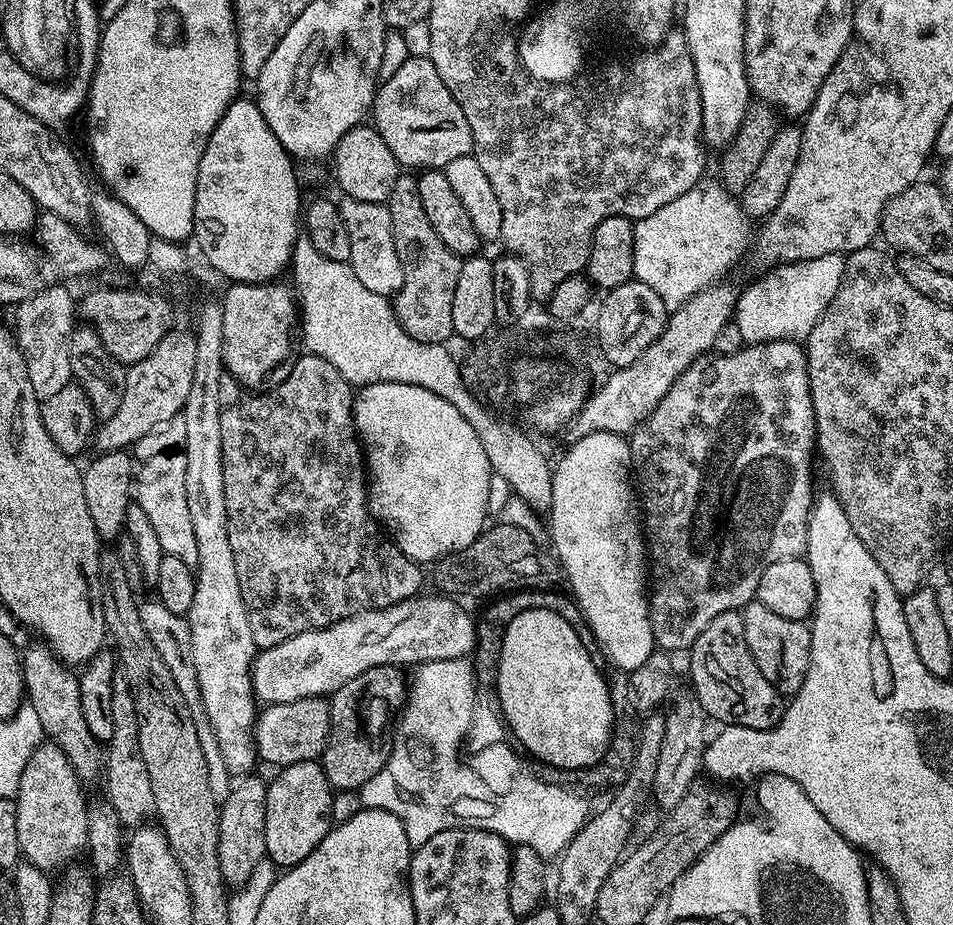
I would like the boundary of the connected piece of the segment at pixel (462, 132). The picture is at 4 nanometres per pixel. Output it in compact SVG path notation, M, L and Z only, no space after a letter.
M408 56L387 76L377 87L370 120L401 166L408 170L443 170L454 158L473 155L470 122L434 70L432 60Z

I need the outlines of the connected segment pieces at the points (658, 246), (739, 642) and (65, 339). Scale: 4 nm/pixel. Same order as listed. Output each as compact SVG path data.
M719 179L699 180L693 188L686 190L686 194L674 198L674 202L666 202L666 206L654 210L654 214L639 217L635 221L632 275L635 279L646 282L646 286L650 286L650 290L654 290L658 298L662 298L662 302L669 310L681 308L691 296L727 277L724 275L743 258L744 251L747 248L749 251L753 247L754 224L753 228L752 224L753 221L744 213L737 197L727 192Z
M739 611L723 612L698 634L690 649L688 668L692 671L692 688L705 713L721 725L737 724L751 728L774 728L786 707L785 697L762 678L762 670L746 646L746 630L742 630Z
M51 284L49 288L21 300L14 308L17 316L14 335L26 358L34 394L42 402L58 394L58 390L62 390L62 386L66 386L72 380L68 347L74 321L78 316L78 304L75 299L72 301L72 296L66 289L64 284Z

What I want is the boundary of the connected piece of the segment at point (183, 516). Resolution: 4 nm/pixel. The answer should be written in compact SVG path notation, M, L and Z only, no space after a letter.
M162 451L139 465L134 476L134 500L146 510L146 518L154 526L158 534L158 542L162 542L165 556L182 558L182 562L195 566L198 562L198 542L194 542L194 522L190 522L190 510L186 506L186 458L183 451Z

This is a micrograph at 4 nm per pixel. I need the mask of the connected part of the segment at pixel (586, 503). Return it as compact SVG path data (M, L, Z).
M591 432L586 434L581 440L572 440L569 448L565 450L564 457L560 461L555 461L552 470L552 507L550 517L552 516L552 544L555 555L558 557L558 563L562 569L563 575L568 575L568 584L571 595L577 604L580 605L580 611L584 614L584 619L588 621L588 628L594 630L602 650L607 654L609 661L613 665L629 674L634 671L642 662L653 654L656 648L656 639L650 626L650 614L648 613L649 589L646 587L646 537L642 531L642 516L638 511L638 496L634 491L633 466L632 466L632 445L619 432Z

